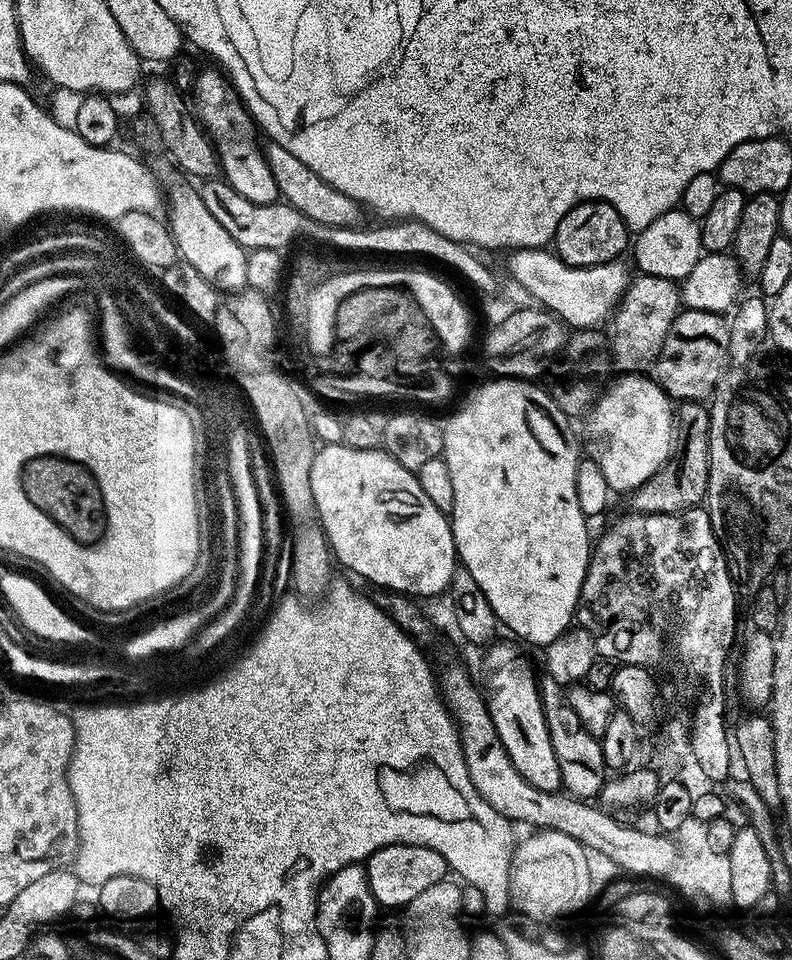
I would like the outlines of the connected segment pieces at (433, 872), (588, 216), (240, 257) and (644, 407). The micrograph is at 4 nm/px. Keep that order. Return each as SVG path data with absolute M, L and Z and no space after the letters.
M387 844L368 855L363 865L370 890L374 894L377 905L384 908L407 909L418 894L430 890L438 882L449 879L450 869L446 858L436 850L417 844Z
M590 200L574 205L570 210L559 213L560 221L552 232L551 251L561 260L575 268L609 264L620 258L630 248L630 230L626 222L610 206L610 202Z
M188 184L174 185L169 190L168 196L166 192L166 208L167 204L166 225L168 231L172 233L179 259L181 261L184 259L189 264L185 265L201 281L202 279L209 280L214 287L225 288L228 292L249 283L249 253L238 242L230 238L225 227L210 214L210 211L206 210L197 189L192 184L191 186Z
M624 374L621 380L609 383L596 403L587 413L588 425L582 432L582 444L588 447L587 459L598 462L602 474L606 474L606 482L613 493L630 494L642 482L649 480L658 469L669 463L672 452L672 424L674 428L674 404L667 392L648 374Z

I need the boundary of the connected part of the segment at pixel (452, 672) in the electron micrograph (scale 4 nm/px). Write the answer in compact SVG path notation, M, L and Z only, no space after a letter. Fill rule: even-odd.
M448 668L439 673L438 687L440 698L445 708L452 714L452 722L460 735L460 745L464 755L466 774L470 782L474 782L474 790L488 803L488 807L498 810L509 822L522 820L533 825L535 829L550 828L553 833L562 833L574 838L593 853L601 852L608 860L613 860L620 868L625 868L633 877L651 877L658 867L658 861L652 855L658 851L656 842L650 840L650 833L640 833L634 826L628 828L619 824L611 811L603 807L595 808L592 802L583 799L571 800L563 796L563 791L547 792L538 790L527 775L524 776L516 769L514 761L508 757L501 729L496 729L492 721L492 712L484 705L484 696L476 689L474 681L468 677L464 668ZM606 811L606 812L603 812ZM636 875L636 876L635 876Z

